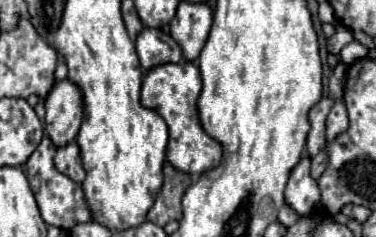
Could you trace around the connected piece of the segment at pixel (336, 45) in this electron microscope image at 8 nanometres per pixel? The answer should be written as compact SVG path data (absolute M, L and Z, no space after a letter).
M338 23L338 25L336 25L336 33L328 39L328 51L330 51L330 53L340 53L340 49L342 49L344 45L348 45L352 39L354 39L352 33Z

